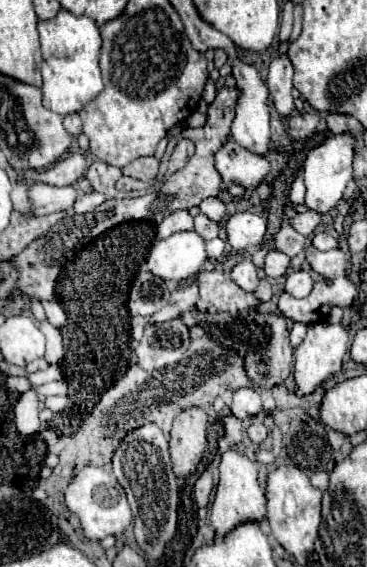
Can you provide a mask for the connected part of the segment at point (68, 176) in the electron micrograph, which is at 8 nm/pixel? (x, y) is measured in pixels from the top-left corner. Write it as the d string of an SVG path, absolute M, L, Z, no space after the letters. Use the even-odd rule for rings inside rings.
M77 151L77 153L71 153L65 159L59 159L47 171L43 171L43 173L29 171L29 175L25 173L25 177L33 179L33 181L41 181L41 183L49 183L49 185L61 187L61 185L73 185L79 177L85 175L87 167L89 167L89 153Z

